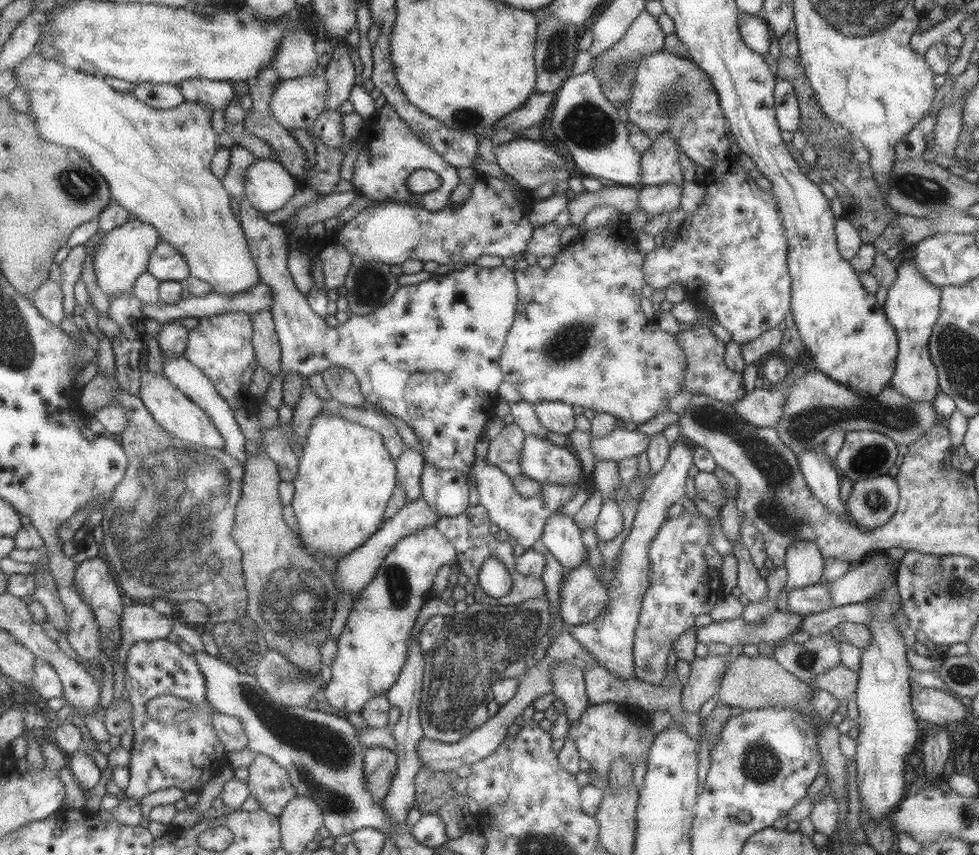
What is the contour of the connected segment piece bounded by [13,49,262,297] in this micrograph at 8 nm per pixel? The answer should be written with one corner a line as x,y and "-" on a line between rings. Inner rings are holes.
40,49
34,54
31,54
31,56
27,56
13,72
15,76
17,76
17,85
22,86
27,94
30,106
29,111
37,116
39,132
43,134
43,138
47,138
49,142
65,144
65,146
69,146
69,148
77,148
77,150
81,150
83,154
87,154
87,158
91,158
91,162
95,164
99,173
109,181
113,200
119,202
121,206
124,206
137,219
155,225
155,228
157,228
162,235
162,240
171,243
171,245
177,247
177,249
185,255
191,267
191,275
205,282
209,282
209,284
213,285
213,291
215,291
215,293
227,295
227,297
233,297
233,295
243,293
247,291
247,289
251,289
251,287
257,285
257,283
262,282
261,272
259,272
258,263
255,262
254,255
251,252
249,238
246,236
240,216
237,216
237,214
233,212
233,208
231,208
232,197
229,192
227,192
222,178
219,178
212,170
214,156
220,148
218,143
219,133
216,132
215,127
213,127
214,112
209,105
185,100
179,106
172,109
155,108
135,96
134,92
117,90
117,88
107,82
106,77
99,78
99,76
93,76
93,74
88,74
87,72
83,74
83,72
79,72
79,70
75,70
75,68
69,68
69,66
61,64
61,61
57,62
57,59
48,60
43,58
40,54

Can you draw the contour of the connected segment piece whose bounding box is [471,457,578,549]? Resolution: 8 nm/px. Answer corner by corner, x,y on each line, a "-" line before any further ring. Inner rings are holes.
477,457
471,474
474,475
479,492
479,502
488,510
489,516
496,529
502,536
509,534
515,537
521,546
532,549
533,544
541,539
545,525
557,510
567,504
571,498
575,498
576,484
560,486
559,484
545,484
542,486
543,493
529,498
523,498
515,486
511,476
504,472
499,466
490,464
487,458

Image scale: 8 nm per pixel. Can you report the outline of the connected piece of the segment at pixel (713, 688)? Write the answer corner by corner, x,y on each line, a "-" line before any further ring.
745,644
729,646
729,652
721,657
708,654
703,658
695,657
690,663
688,681
681,689
681,708
687,714
699,713
699,708
719,691
719,683
727,661
743,655

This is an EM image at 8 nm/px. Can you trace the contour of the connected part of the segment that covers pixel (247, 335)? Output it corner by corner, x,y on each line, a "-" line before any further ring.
245,311
227,312
198,320
199,324
190,332
184,356
213,380
217,391
229,402
233,411
238,408
257,411
260,402
249,392
253,374
259,368
258,354
254,348
255,322
252,314

